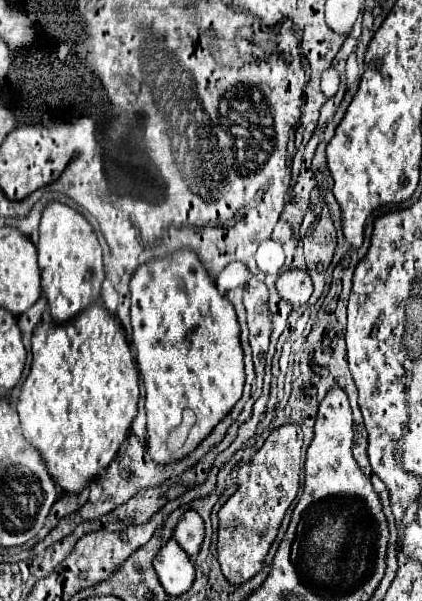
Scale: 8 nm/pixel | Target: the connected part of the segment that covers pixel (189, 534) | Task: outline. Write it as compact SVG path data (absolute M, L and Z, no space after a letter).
M188 510L184 514L184 518L178 522L176 526L176 534L174 540L190 554L196 556L200 552L200 546L204 542L204 522L198 516L198 512Z

